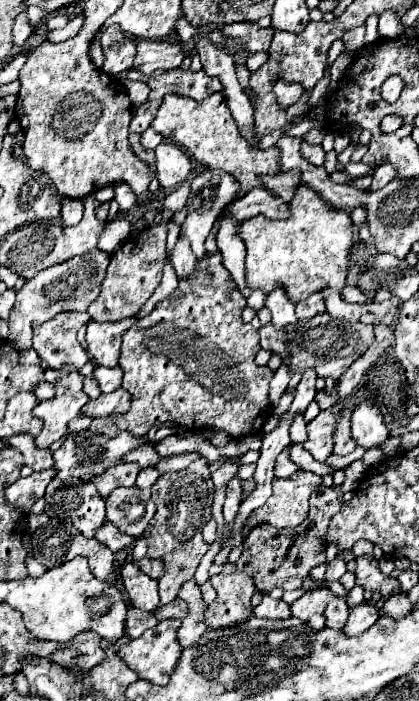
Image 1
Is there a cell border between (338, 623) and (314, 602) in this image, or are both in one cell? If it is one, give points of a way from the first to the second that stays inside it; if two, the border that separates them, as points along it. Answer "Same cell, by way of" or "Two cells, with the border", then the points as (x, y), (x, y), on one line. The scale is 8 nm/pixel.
Two cells, with the border (325, 626), (325, 619), (323, 616), (324, 607), (325, 604), (328, 604), (330, 601), (332, 601), (332, 599), (334, 599), (335, 596)

